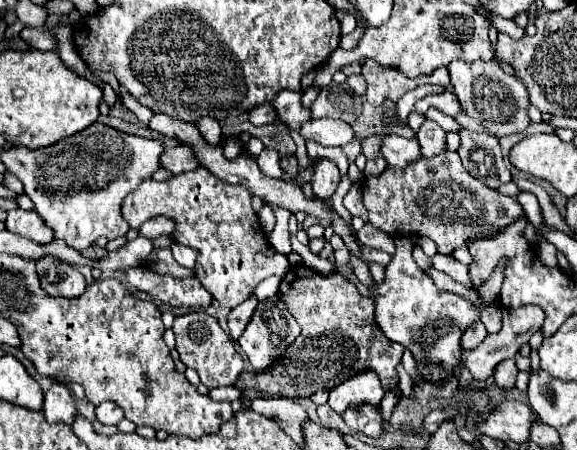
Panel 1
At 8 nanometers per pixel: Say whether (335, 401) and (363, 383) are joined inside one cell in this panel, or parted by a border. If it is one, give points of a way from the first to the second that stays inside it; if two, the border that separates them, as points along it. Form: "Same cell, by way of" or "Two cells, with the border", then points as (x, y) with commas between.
Same cell, by way of (349, 390)

